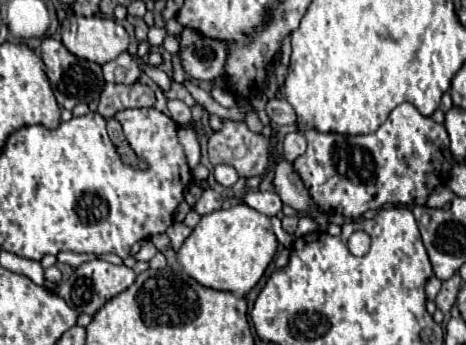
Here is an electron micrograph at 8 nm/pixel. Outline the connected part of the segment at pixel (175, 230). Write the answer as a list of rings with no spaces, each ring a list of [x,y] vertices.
[[[173,223],[167,229],[167,235],[169,235],[171,245],[173,245],[173,251],[177,251],[183,245],[183,241],[189,237],[189,233],[191,233],[191,227],[187,227],[185,223]]]

